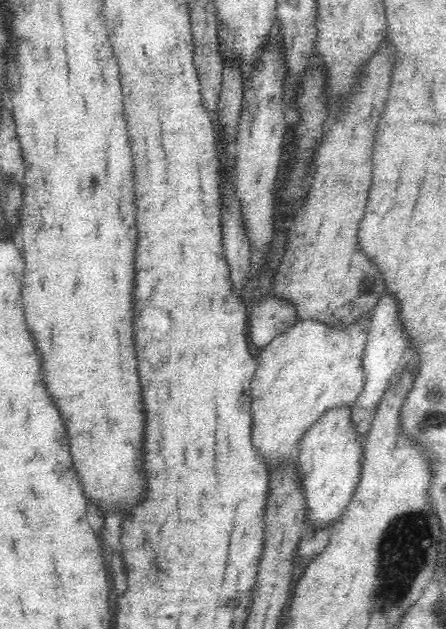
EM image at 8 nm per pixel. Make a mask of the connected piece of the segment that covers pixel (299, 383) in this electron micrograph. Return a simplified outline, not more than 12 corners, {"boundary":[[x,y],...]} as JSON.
{"boundary":[[373,310],[298,317],[261,348],[253,443],[270,466],[365,388]]}

